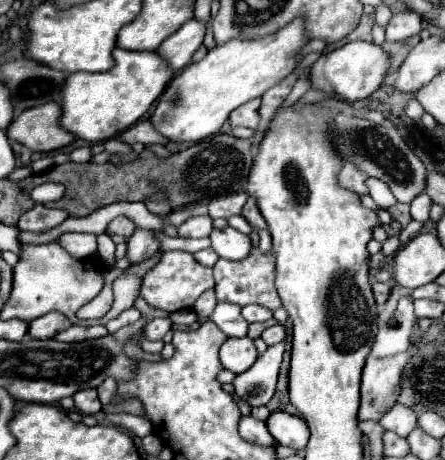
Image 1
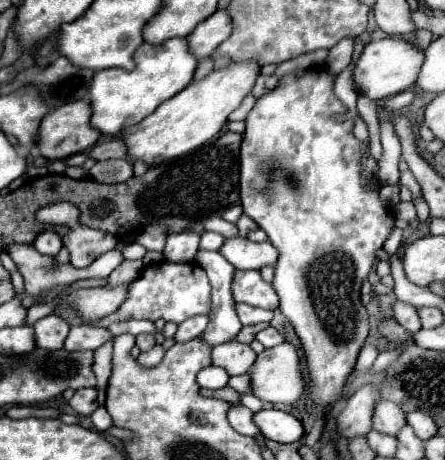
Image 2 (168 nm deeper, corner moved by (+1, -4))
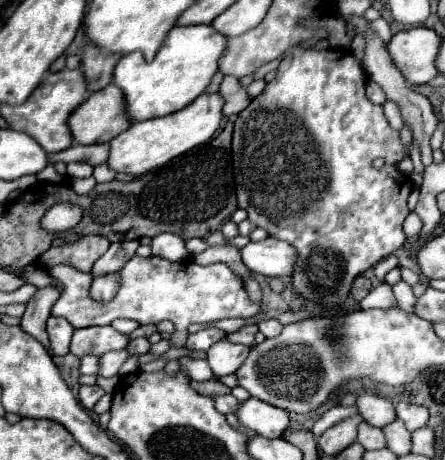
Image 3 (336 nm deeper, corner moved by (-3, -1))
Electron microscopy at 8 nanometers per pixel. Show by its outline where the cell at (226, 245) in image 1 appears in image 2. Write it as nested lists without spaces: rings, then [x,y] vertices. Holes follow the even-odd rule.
[[[228,238],[220,248],[220,254],[236,270],[262,270],[264,266],[274,266],[278,260],[278,250],[270,242],[252,242],[248,238]]]

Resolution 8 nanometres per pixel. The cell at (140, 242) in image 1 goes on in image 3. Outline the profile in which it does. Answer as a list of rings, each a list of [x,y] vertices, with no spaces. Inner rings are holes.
[[[110,273],[104,277],[96,277],[90,293],[96,301],[110,301],[116,295],[116,289],[120,289],[120,277],[116,277],[116,273]]]

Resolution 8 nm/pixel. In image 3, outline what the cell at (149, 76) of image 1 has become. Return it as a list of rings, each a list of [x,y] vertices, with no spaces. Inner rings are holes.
[[[212,25],[172,27],[156,57],[146,63],[140,53],[124,55],[112,75],[112,83],[124,93],[124,107],[128,121],[154,119],[170,115],[176,109],[194,101],[218,71],[218,59],[226,47],[226,37],[216,33]]]

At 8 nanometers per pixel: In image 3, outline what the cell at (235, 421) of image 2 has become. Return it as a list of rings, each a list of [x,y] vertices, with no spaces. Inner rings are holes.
[[[218,395],[218,397],[214,397],[214,401],[216,401],[216,409],[220,409],[220,413],[224,413],[224,415],[234,413],[240,407],[240,401],[236,401],[236,397],[232,397],[232,395]]]

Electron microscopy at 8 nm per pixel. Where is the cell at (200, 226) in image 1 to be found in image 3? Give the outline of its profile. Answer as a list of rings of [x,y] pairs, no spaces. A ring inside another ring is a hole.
[[[160,233],[158,237],[152,239],[150,247],[152,247],[152,255],[164,257],[168,261],[184,261],[190,255],[186,249],[186,241],[172,233]]]

